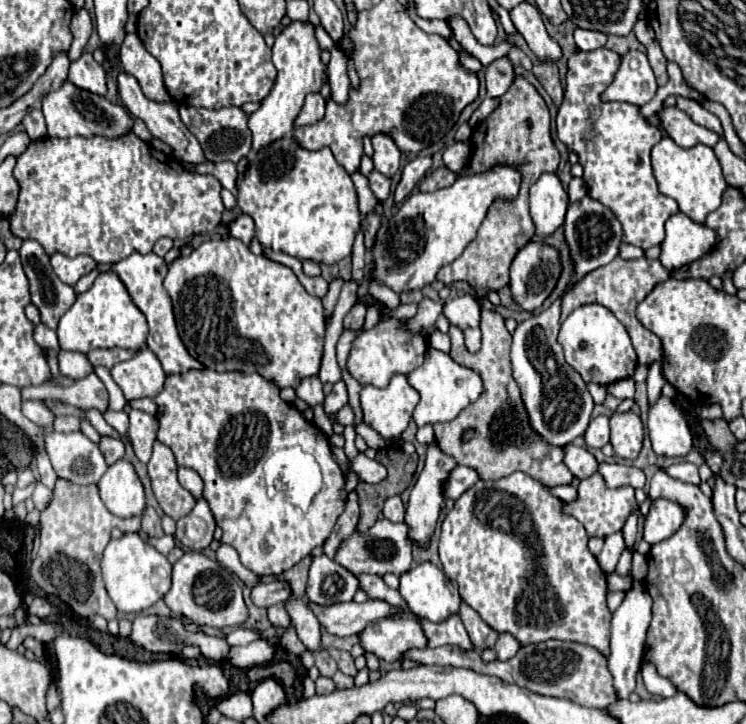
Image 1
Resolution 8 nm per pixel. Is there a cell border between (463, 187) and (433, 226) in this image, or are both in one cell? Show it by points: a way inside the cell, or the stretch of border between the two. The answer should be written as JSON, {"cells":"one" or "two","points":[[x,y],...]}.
{"cells":"one","points":[[448,209]]}

